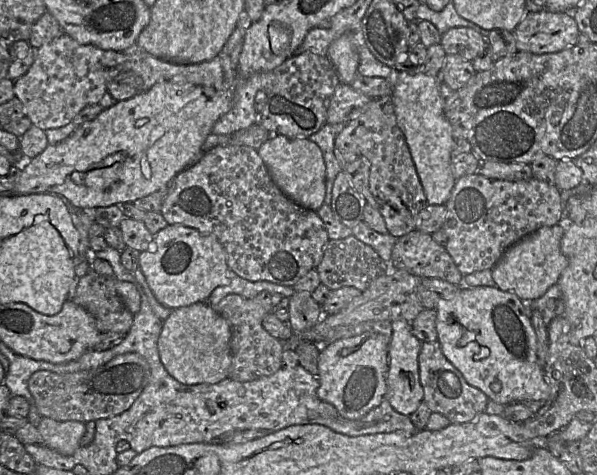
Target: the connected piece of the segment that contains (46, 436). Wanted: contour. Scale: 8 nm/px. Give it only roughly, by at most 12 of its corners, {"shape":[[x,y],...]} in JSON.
{"shape":[[42,418],[37,426],[46,447],[72,455],[85,423]]}

